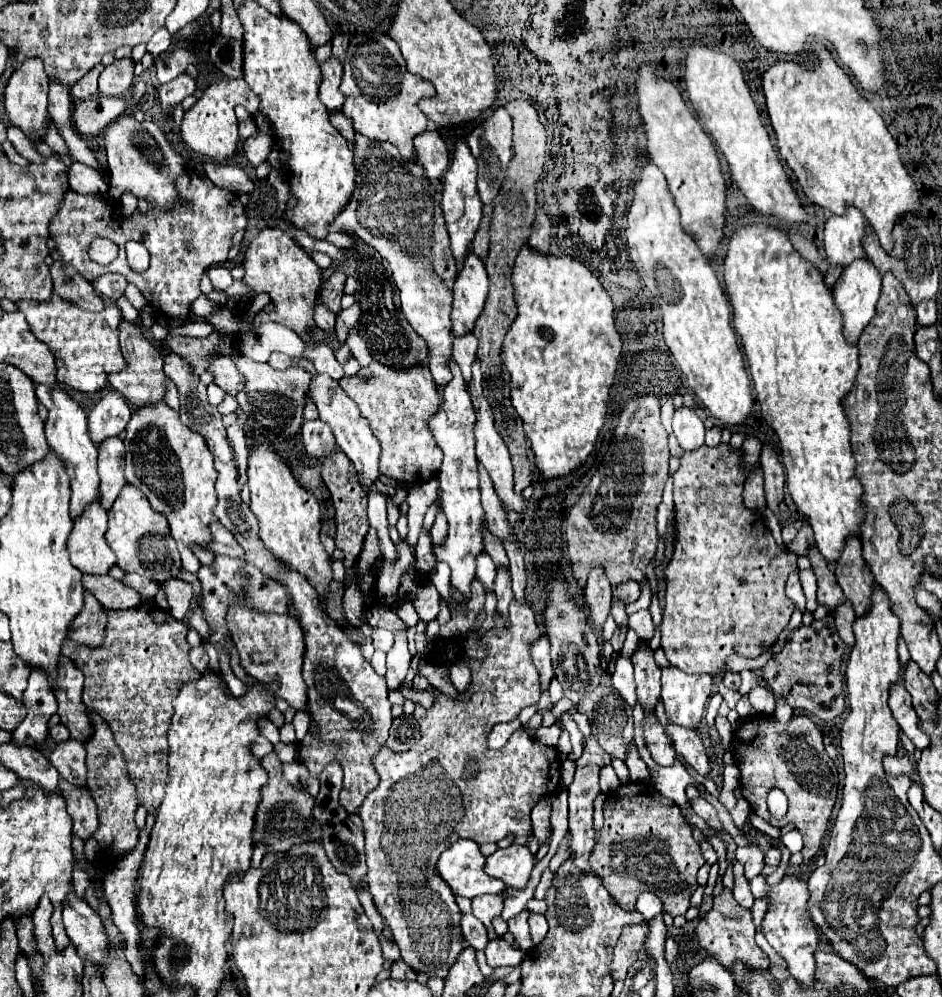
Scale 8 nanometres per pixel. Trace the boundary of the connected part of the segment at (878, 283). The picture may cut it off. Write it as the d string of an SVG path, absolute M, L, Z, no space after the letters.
M860 258L858 262L852 262L846 270L842 270L840 278L836 280L836 284L832 288L834 290L834 300L836 300L838 310L844 316L844 334L850 342L858 342L866 324L874 318L880 288L882 288L882 274L870 258Z

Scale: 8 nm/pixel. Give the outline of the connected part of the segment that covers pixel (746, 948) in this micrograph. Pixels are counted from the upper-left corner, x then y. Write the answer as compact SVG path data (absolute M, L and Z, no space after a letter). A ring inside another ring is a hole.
M724 888L718 896L714 896L712 910L708 914L704 914L696 926L696 936L700 940L700 946L706 950L706 954L716 956L728 970L732 970L732 964L736 958L740 958L748 968L758 970L758 972L768 968L768 964L770 964L768 956L754 942L754 934L756 934L756 926L752 920L752 912L744 910L734 900L732 890L728 890L728 888Z

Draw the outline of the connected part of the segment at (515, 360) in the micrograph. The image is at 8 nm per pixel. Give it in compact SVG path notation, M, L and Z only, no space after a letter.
M526 244L514 260L512 282L518 316L510 324L502 346L502 362L510 372L510 400L524 422L526 438L536 454L536 466L544 478L556 478L578 468L594 450L604 424L608 390L614 382L622 342L610 318L610 296L580 260L544 254Z

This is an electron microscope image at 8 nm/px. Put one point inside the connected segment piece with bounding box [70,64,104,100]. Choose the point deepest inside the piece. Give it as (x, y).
(88, 86)

